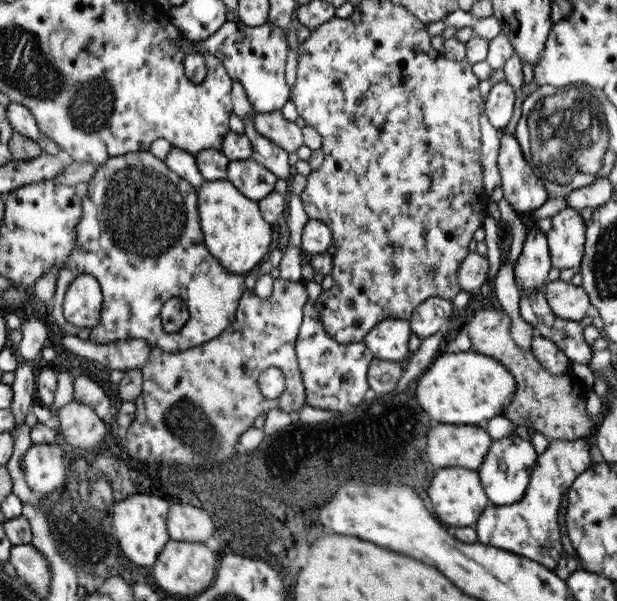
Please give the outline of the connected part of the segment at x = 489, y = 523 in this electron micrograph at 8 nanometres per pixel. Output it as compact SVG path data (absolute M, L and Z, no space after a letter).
M583 438L549 442L546 449L535 459L523 498L509 506L495 507L489 504L481 512L473 527L479 537L477 542L507 552L512 551L553 572L562 555L557 528L557 509L561 504L563 493L575 477L592 463L589 446Z

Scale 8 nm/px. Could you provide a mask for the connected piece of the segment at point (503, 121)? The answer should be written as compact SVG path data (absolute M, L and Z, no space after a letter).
M499 82L491 85L484 101L484 113L487 120L496 129L502 129L509 122L513 102L515 102L515 92L509 84Z

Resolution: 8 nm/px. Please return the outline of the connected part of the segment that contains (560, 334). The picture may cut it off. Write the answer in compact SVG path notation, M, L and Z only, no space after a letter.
M537 290L531 296L520 296L518 313L532 326L535 334L555 344L559 352L567 357L569 365L587 365L592 350L583 341L583 329L576 322L555 316L543 296L543 290Z

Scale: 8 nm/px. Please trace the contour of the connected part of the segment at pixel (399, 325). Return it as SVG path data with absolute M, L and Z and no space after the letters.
M385 319L375 324L361 342L369 349L373 357L400 362L408 353L408 336L407 320Z

